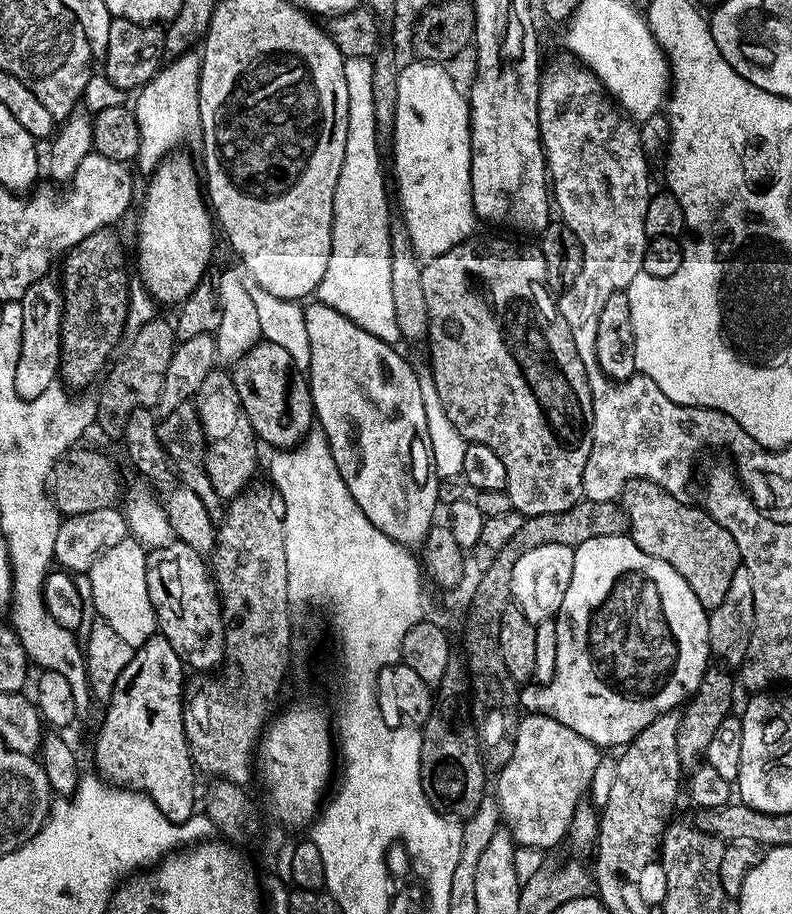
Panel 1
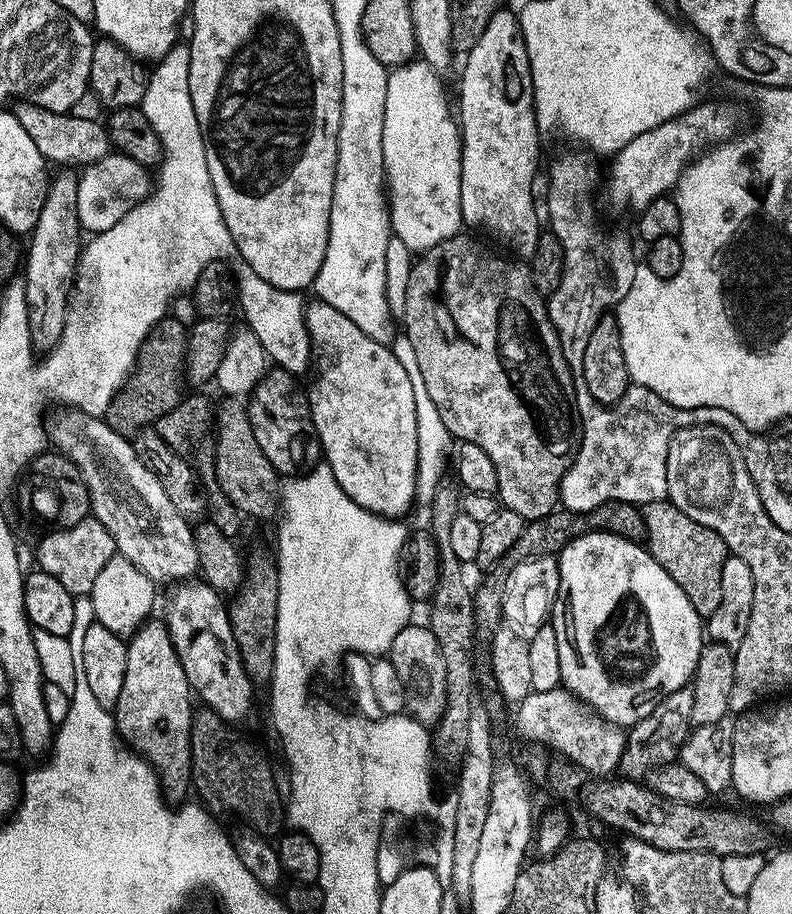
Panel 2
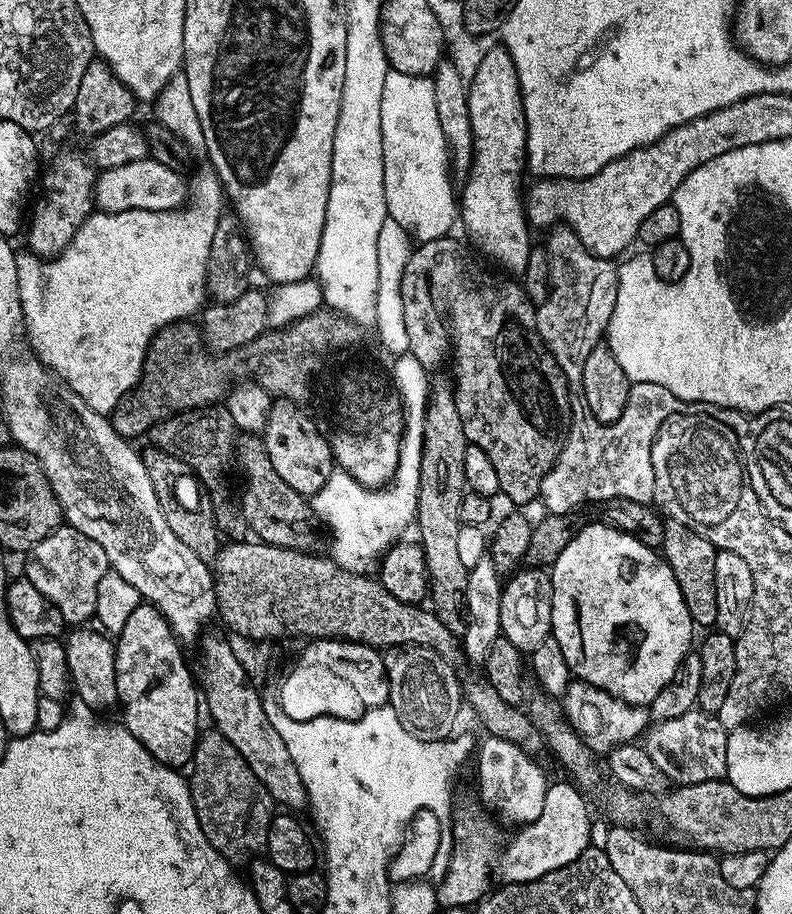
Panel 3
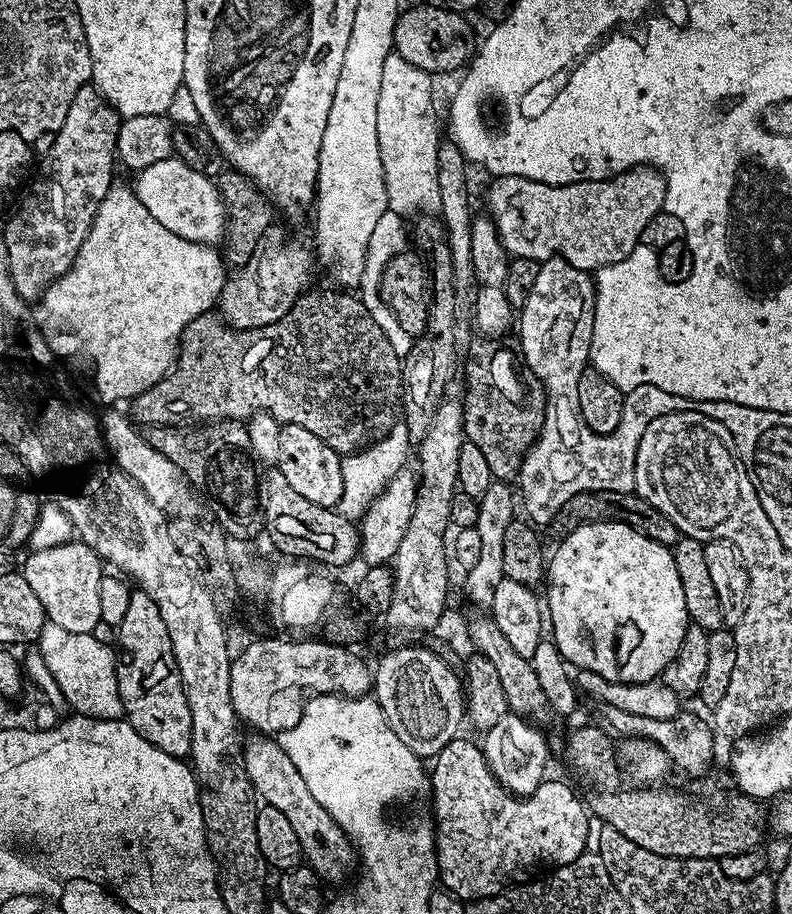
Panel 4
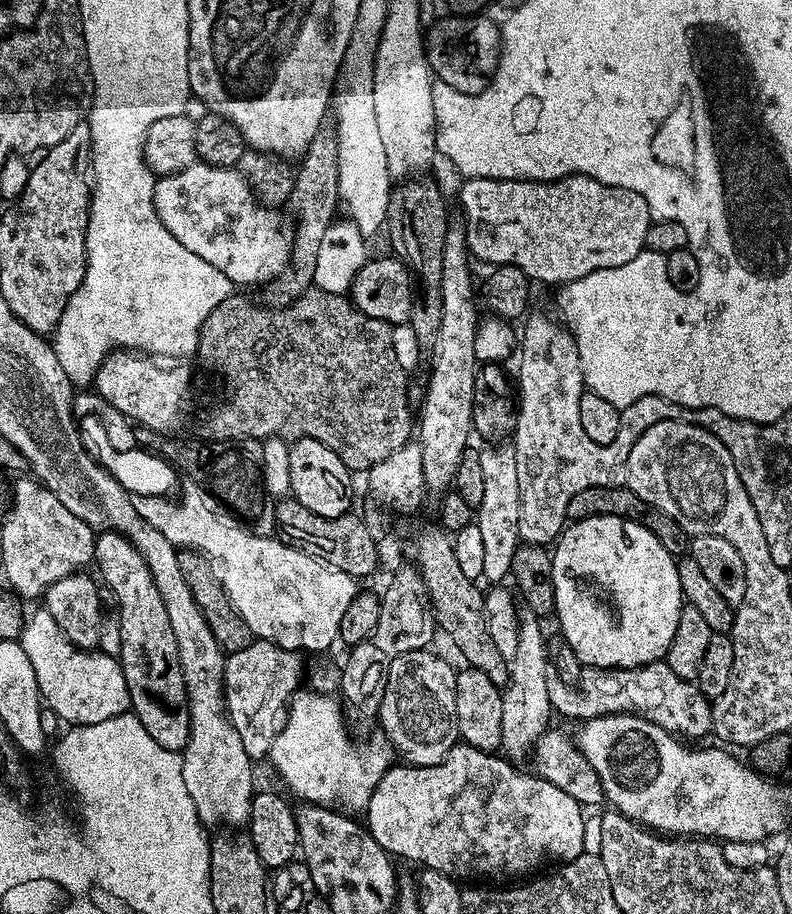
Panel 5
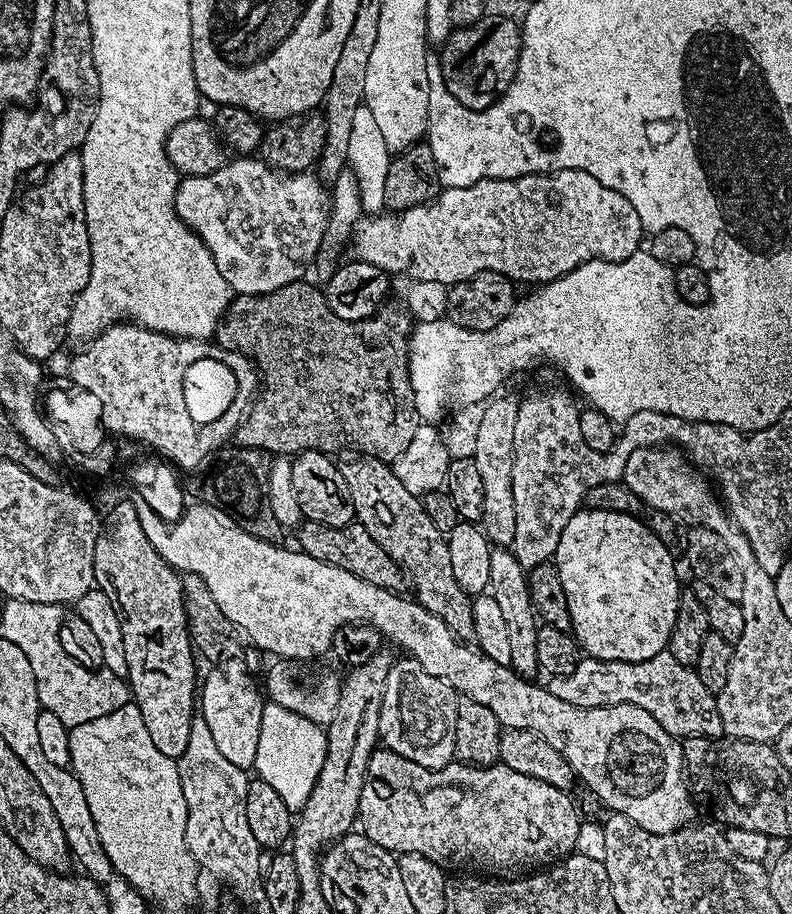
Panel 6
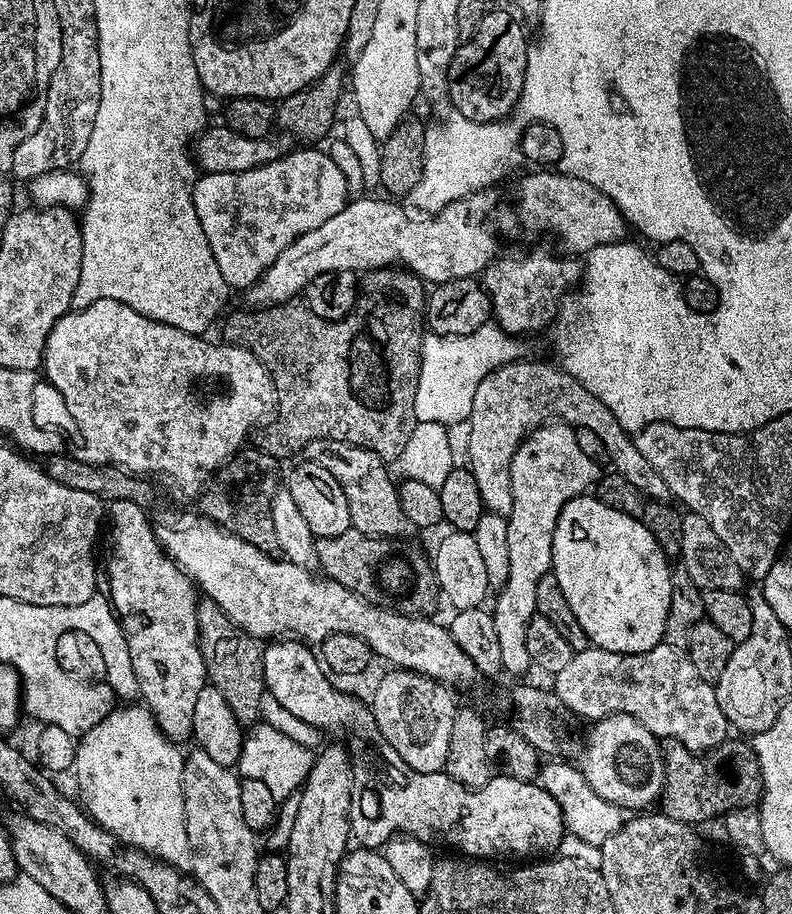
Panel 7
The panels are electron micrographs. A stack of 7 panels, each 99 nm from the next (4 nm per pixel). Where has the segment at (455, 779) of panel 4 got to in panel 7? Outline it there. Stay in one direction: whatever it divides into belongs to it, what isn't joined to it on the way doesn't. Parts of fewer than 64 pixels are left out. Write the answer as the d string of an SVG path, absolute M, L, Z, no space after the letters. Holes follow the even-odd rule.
M371 727L364 728L361 732L353 734L349 740L346 740L348 754L352 758L352 805L350 806L350 814L348 815L348 826L350 836L357 845L373 850L379 849L384 843L397 834L407 834L409 836L417 836L419 840L424 841L429 846L437 846L436 844L445 844L448 848L461 848L463 855L468 858L479 858L484 862L504 862L500 860L512 860L508 862L528 862L533 858L548 858L553 855L552 852L566 837L566 829L564 826L564 818L562 810L558 806L558 802L554 802L554 798L550 798L550 794L545 788L540 787L539 783L530 780L519 780L518 778L510 778L499 774L493 775L490 782L486 782L486 786L481 788L467 788L462 786L454 778L450 778L448 773L441 770L438 772L416 772L406 762L402 762L402 758L398 754L398 750L394 750L394 746L390 746L390 742L386 742L386 738Z

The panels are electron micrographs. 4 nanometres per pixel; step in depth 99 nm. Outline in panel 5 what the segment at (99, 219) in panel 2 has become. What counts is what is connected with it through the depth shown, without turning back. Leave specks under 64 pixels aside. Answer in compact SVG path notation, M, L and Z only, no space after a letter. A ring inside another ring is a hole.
M203 162L190 165L178 174L159 177L153 185L155 210L159 220L170 230L176 241L200 258L206 258L214 270L222 270L234 286L263 285L276 279L289 267L292 254L290 232L284 229L284 220L277 209L268 208L256 199L244 176L235 168L215 168Z

